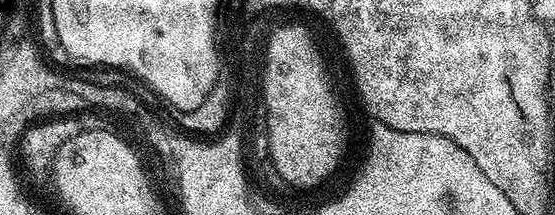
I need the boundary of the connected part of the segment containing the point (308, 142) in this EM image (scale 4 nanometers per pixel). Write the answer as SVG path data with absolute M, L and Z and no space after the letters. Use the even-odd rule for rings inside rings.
M287 25L283 33L275 29L265 41L265 60L262 63L262 108L267 108L267 144L270 164L275 164L278 180L288 185L296 185L305 191L322 186L327 176L339 165L343 157L343 113L339 101L331 90L323 57L311 38L311 33L303 25Z

